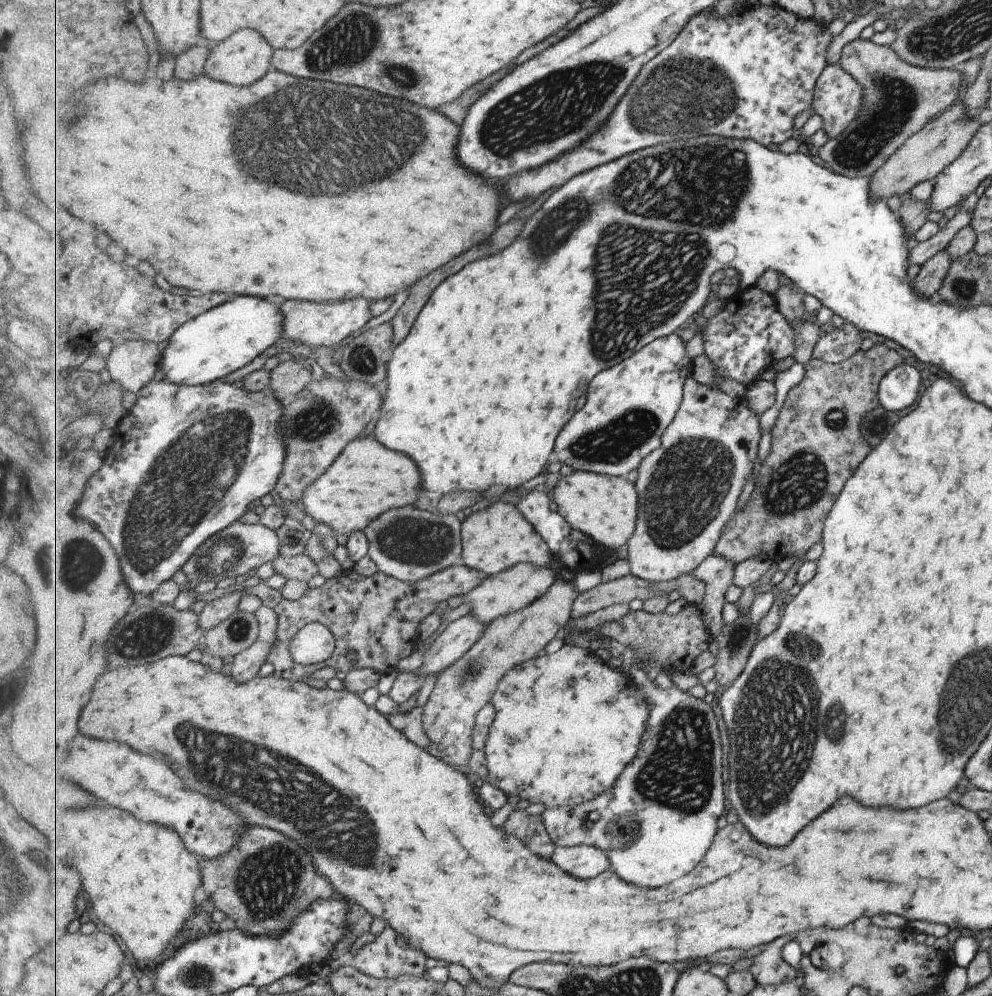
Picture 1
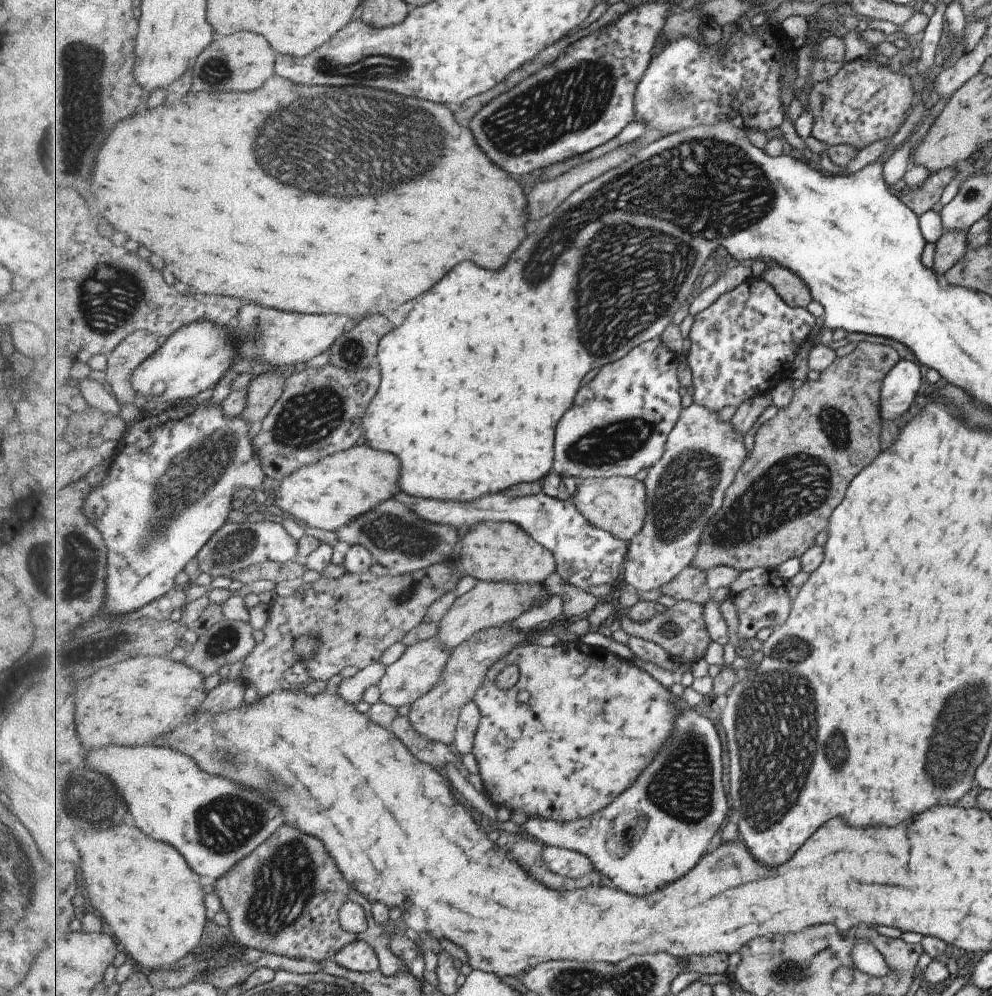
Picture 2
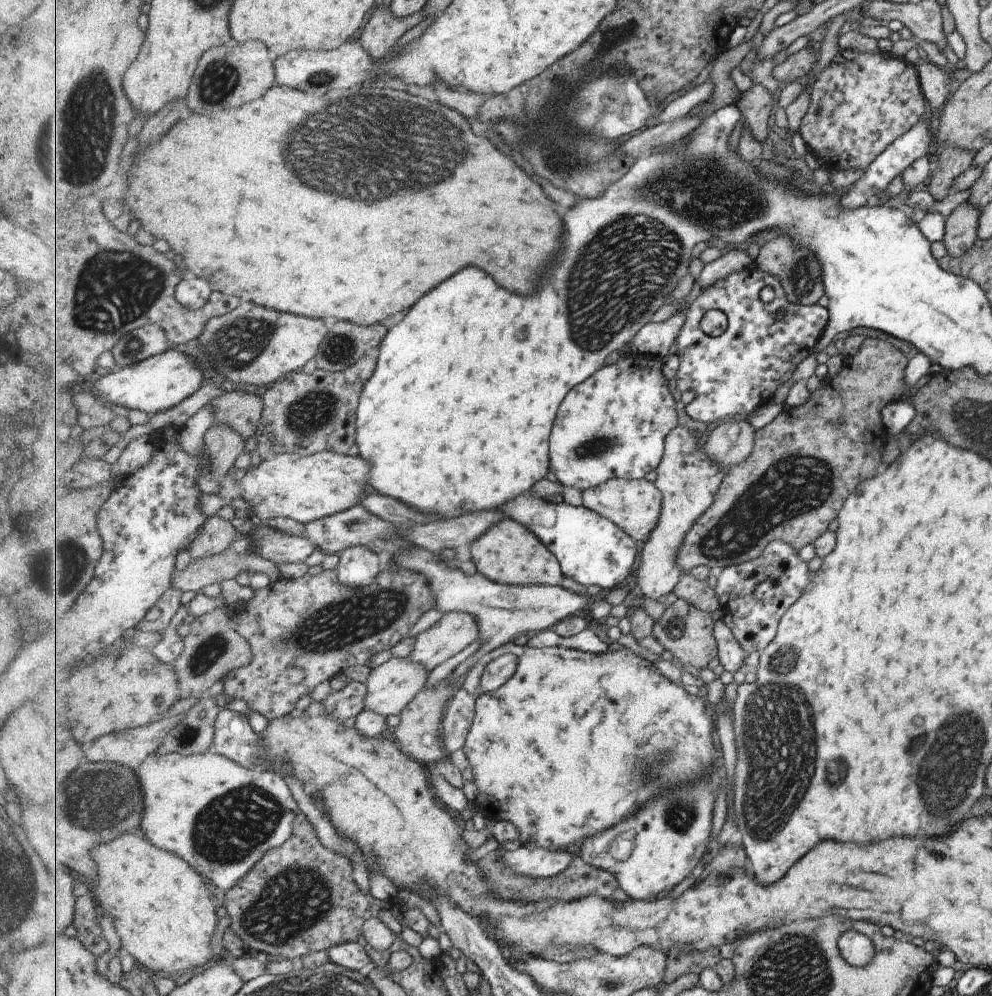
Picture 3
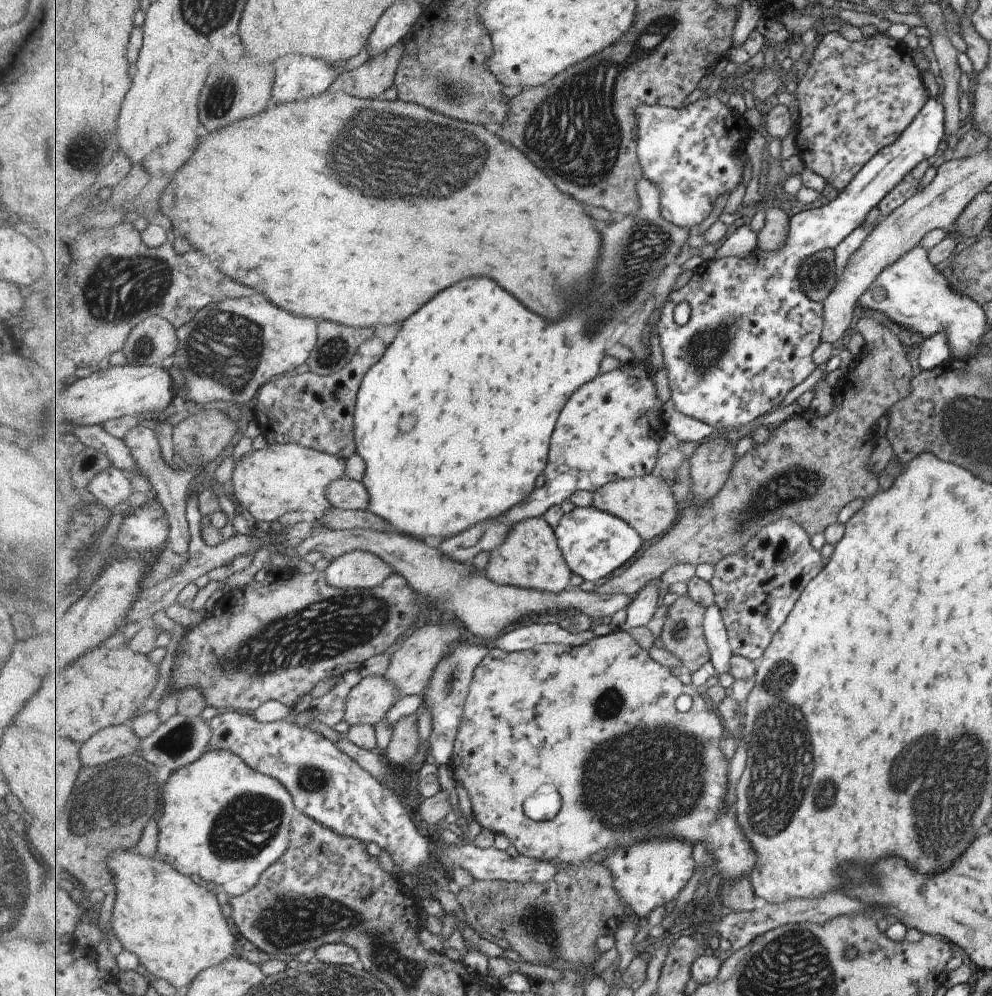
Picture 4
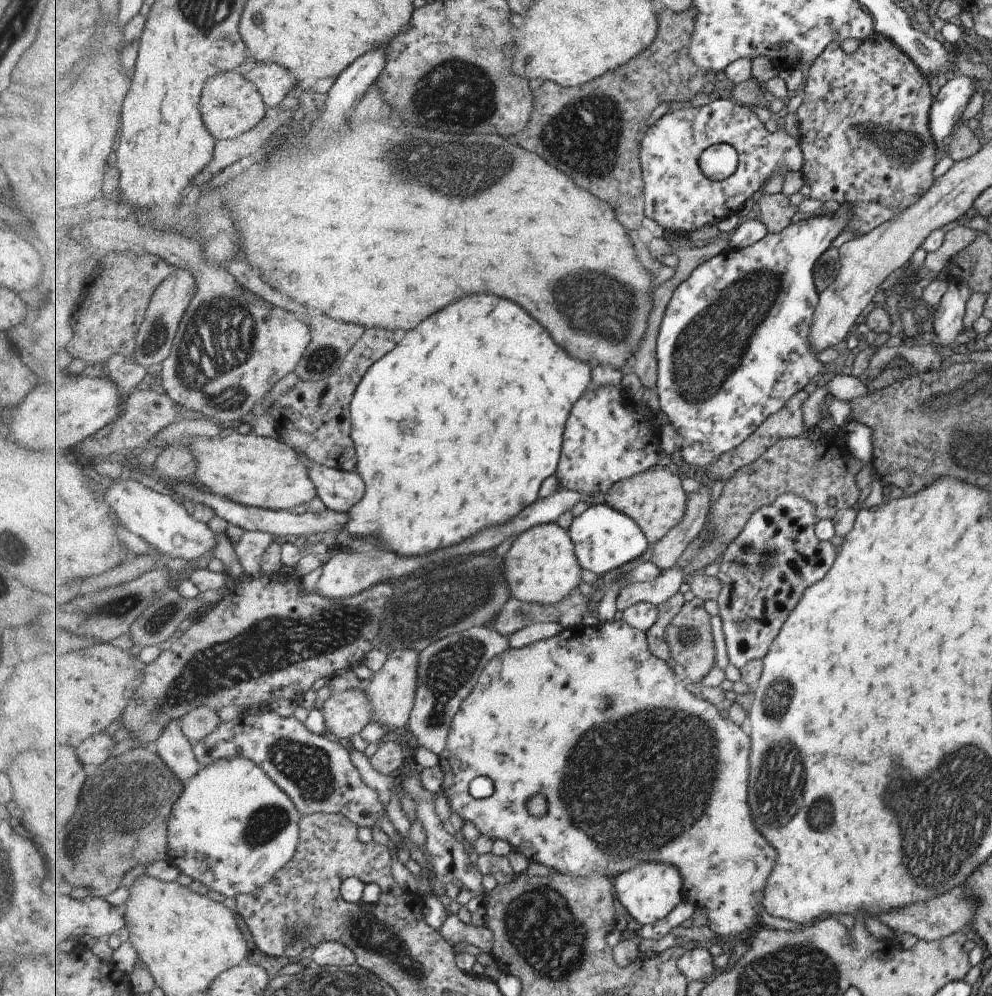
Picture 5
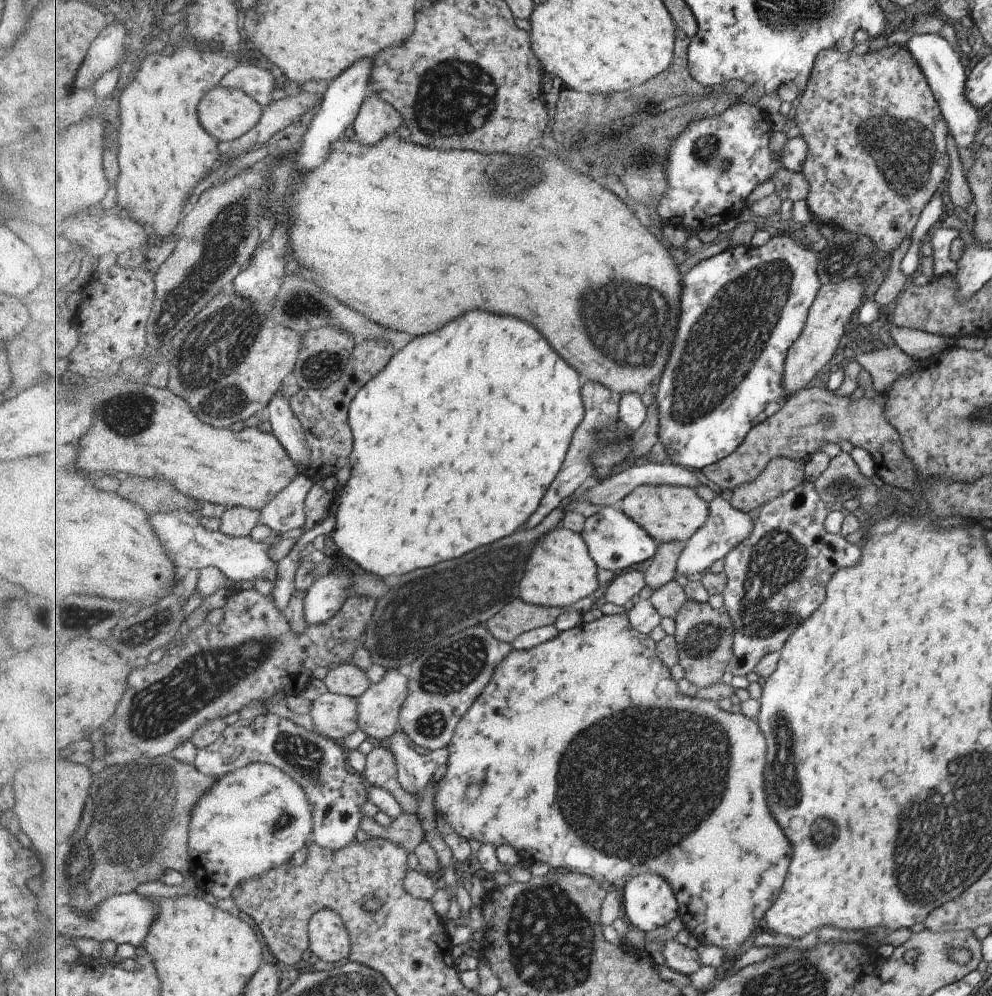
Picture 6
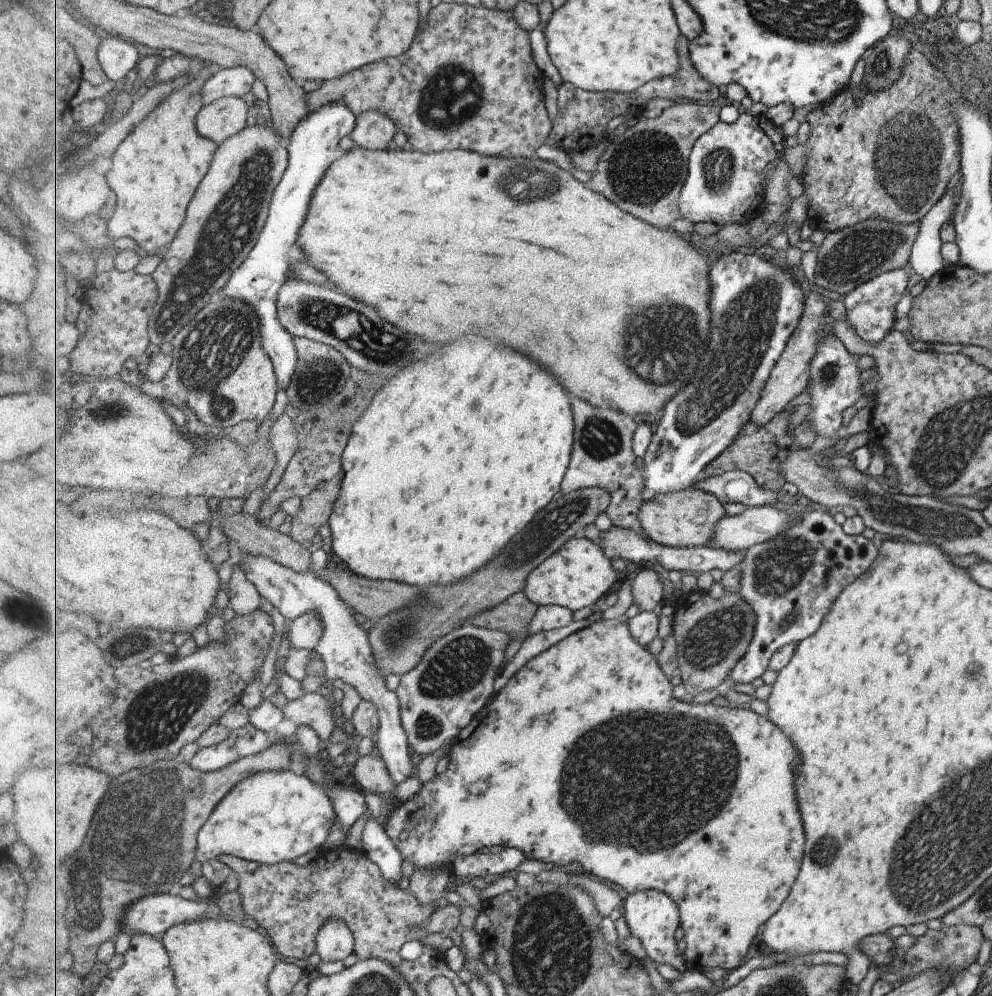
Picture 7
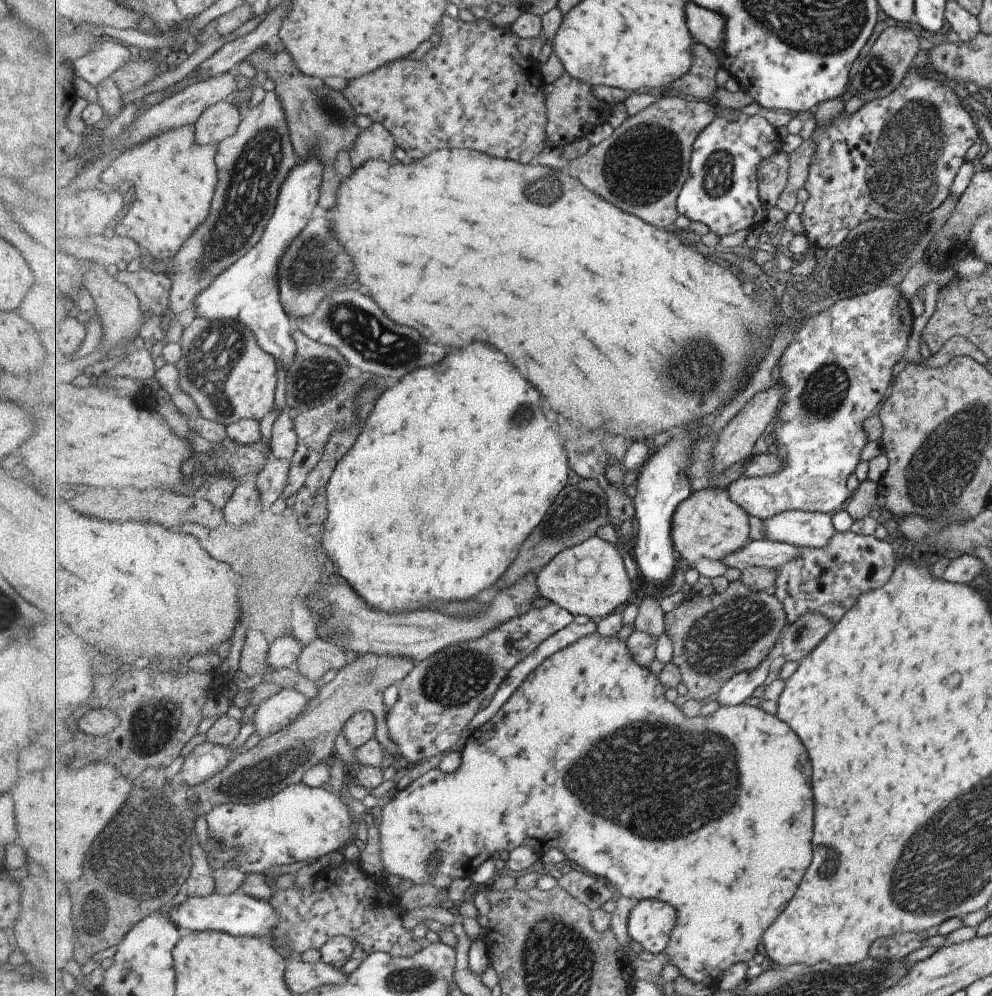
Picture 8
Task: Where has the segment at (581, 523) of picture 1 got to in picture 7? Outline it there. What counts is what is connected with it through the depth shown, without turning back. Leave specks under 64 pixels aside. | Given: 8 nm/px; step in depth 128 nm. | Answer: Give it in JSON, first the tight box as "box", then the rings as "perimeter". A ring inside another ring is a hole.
{"box":[639,488,729,548],"perimeter":[[[699,488],[661,494],[653,500],[642,502],[639,510],[639,520],[641,520],[641,526],[645,528],[645,532],[657,544],[663,544],[669,548],[711,547],[713,528],[725,516],[729,515],[723,508],[723,502],[715,494]]]}

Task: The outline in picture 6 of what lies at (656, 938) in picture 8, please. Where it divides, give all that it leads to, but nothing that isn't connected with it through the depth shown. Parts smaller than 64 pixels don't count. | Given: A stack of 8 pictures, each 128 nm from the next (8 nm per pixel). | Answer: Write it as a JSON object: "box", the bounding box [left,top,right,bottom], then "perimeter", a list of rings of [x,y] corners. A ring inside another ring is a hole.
{"box":[623,874,704,975],"perimeter":[[[659,874],[635,876],[623,888],[625,914],[639,932],[671,924],[680,915],[676,892]],[[669,938],[663,942],[661,956],[663,956],[664,964],[667,967],[683,975],[699,972],[704,967],[701,966],[699,952],[693,950],[693,948],[683,946],[675,938]]]}

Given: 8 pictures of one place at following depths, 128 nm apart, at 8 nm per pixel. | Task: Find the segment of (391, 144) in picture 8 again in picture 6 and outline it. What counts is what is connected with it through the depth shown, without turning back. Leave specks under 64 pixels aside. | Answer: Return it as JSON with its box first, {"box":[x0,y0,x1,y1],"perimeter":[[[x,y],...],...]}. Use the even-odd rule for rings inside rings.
{"box":[353,93,404,145],"perimeter":[[[371,93],[362,104],[353,124],[356,140],[374,145],[386,136],[397,133],[404,116],[377,93]]]}

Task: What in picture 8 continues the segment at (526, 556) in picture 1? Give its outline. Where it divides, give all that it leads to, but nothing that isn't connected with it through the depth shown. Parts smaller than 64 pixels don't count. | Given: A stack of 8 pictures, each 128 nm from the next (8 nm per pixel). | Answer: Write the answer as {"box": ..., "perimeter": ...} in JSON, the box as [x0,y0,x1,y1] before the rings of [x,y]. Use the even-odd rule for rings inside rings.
{"box":[536,537,631,618],"perimeter":[[[591,537],[580,545],[575,545],[557,554],[536,576],[540,594],[555,602],[574,615],[586,614],[589,618],[607,616],[612,610],[627,604],[631,586],[627,568],[621,552],[613,543]]]}

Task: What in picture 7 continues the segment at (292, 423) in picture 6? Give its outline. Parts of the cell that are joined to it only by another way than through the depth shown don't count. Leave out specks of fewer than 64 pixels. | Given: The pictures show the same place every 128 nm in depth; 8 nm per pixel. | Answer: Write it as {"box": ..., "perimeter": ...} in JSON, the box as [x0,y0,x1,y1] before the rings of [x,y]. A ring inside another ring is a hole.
{"box":[220,102,358,391],"perimeter":[[[345,102],[327,104],[315,109],[311,116],[303,118],[303,122],[286,141],[290,161],[279,183],[279,188],[271,202],[271,214],[265,230],[261,233],[255,248],[249,253],[247,260],[238,266],[228,285],[220,295],[249,303],[257,312],[262,324],[262,345],[273,357],[276,364],[278,385],[285,391],[290,390],[298,364],[298,351],[292,335],[281,324],[278,315],[278,294],[285,281],[291,276],[289,260],[299,250],[299,232],[307,220],[311,198],[315,188],[319,186],[323,176],[327,174],[331,164],[335,164],[343,156],[339,142],[344,136],[350,136],[357,128],[358,117]]]}

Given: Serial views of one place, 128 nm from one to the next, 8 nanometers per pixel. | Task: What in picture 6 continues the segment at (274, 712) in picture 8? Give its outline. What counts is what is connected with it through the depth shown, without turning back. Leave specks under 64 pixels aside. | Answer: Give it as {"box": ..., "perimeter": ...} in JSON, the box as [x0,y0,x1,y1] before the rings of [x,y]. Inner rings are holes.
{"box":[310,693,359,741],"perimeter":[[[326,693],[311,705],[310,716],[326,738],[340,741],[359,730],[357,697]]]}

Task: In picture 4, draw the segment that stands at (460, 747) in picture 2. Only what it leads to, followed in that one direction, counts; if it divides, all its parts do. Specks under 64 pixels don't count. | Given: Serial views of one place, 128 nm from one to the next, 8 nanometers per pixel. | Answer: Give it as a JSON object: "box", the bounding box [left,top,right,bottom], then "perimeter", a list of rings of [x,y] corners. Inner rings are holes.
{"box":[421,640,493,765],"perimeter":[[[459,640],[454,645],[452,652],[437,665],[430,686],[423,694],[421,707],[428,706],[431,708],[432,725],[429,746],[437,764],[449,765],[452,761],[458,733],[464,722],[465,707],[476,668],[491,650],[493,649],[488,649],[483,644],[469,646],[469,644],[463,644],[463,641]]]}

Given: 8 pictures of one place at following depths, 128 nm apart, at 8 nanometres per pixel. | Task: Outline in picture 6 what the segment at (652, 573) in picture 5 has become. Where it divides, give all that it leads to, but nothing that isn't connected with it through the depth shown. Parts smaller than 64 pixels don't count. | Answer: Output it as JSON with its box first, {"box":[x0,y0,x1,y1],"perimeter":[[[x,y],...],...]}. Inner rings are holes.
{"box":[605,569,647,608],"perimeter":[[[643,569],[620,573],[607,586],[605,599],[607,603],[624,608],[623,606],[626,607],[629,602],[634,603],[637,600],[637,594],[646,587],[647,582],[645,582]]]}

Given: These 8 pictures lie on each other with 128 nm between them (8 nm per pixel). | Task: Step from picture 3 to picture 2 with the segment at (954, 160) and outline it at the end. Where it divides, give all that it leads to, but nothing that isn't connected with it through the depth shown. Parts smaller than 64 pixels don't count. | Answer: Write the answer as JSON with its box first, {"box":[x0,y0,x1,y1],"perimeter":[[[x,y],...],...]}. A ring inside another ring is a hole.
{"box":[899,167,955,218],"perimeter":[[[947,167],[946,169],[936,171],[935,173],[929,173],[927,178],[916,189],[908,192],[903,192],[899,195],[900,201],[907,205],[909,210],[912,210],[917,218],[924,212],[931,210],[931,206],[938,202],[943,188],[951,182],[951,179],[955,176],[955,168]]]}

